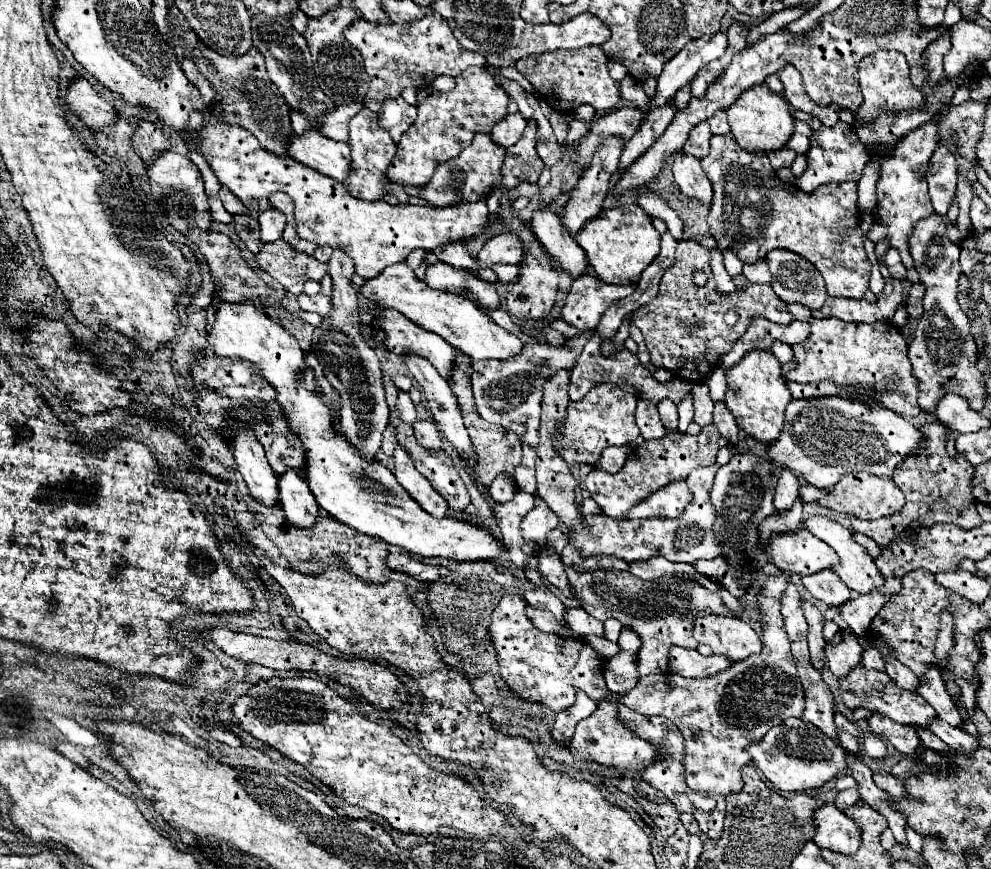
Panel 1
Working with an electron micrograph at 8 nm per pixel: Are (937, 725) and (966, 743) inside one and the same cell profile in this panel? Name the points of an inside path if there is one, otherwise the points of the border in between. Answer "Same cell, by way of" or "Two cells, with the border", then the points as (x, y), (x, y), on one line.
Same cell, by way of (950, 740), (966, 742)

